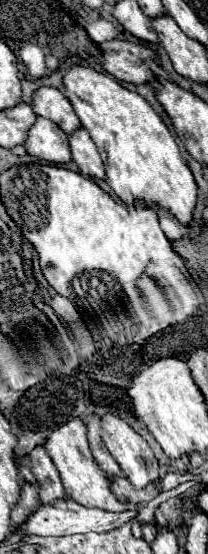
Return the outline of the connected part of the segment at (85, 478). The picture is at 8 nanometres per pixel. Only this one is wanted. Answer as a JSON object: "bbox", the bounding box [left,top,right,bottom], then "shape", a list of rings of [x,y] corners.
{"bbox":[45,418,138,512],"shape":[[[73,418],[61,428],[57,428],[45,442],[45,448],[53,460],[53,464],[59,470],[61,482],[65,486],[65,492],[79,504],[85,504],[87,507],[103,508],[111,512],[122,512],[125,510],[134,510],[138,505],[122,504],[113,496],[111,492],[111,482],[107,482],[103,470],[97,466],[95,458],[89,452],[87,446],[87,426],[81,422],[81,418]]]}

